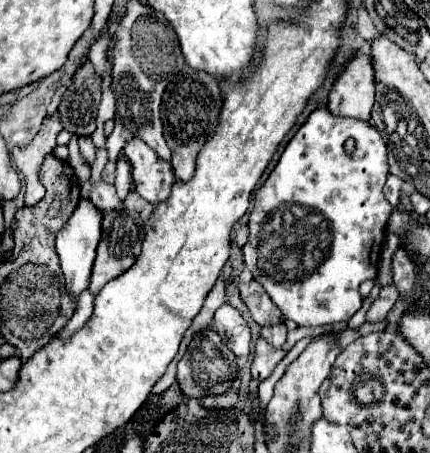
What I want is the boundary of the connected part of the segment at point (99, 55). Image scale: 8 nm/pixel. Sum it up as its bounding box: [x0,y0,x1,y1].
[88,20,111,78]

